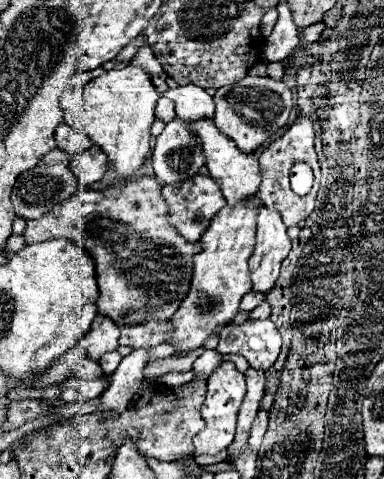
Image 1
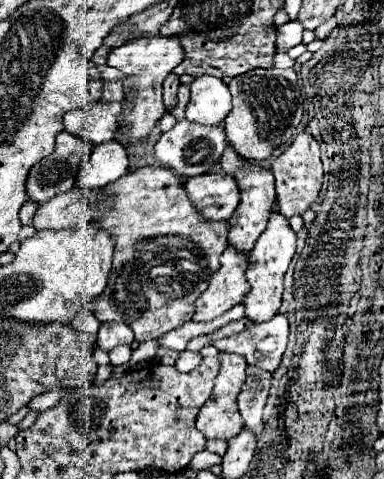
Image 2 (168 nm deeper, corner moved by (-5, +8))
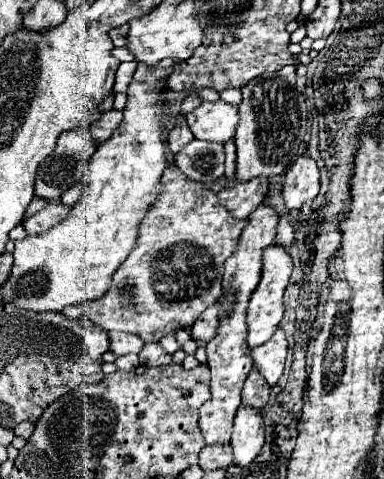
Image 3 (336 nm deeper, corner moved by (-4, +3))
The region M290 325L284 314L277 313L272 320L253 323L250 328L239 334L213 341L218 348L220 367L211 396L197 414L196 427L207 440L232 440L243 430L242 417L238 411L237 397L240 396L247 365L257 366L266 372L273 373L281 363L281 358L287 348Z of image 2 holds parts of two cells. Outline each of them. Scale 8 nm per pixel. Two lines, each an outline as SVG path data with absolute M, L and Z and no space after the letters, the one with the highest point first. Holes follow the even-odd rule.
M277 313L272 320L253 323L239 334L213 341L212 345L220 352L243 356L247 365L273 373L287 348L289 327L288 318Z
M220 352L219 355L220 367L217 379L215 380L213 392L211 396L197 414L196 427L199 432L202 432L207 440L232 440L243 430L242 417L238 411L237 397L240 396L243 383L245 383L245 371L247 362L243 356Z

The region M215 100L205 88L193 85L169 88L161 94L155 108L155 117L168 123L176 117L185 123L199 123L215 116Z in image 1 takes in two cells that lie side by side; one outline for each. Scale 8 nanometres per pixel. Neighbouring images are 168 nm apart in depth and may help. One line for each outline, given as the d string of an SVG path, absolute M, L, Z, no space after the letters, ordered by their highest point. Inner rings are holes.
M193 85L169 88L164 97L175 102L176 115L185 123L199 123L215 116L215 100L205 88Z
M161 94L161 97L158 99L155 108L155 117L158 120L162 120L164 123L175 120L177 117L175 111L175 102L170 100L168 97L164 97L164 95Z

